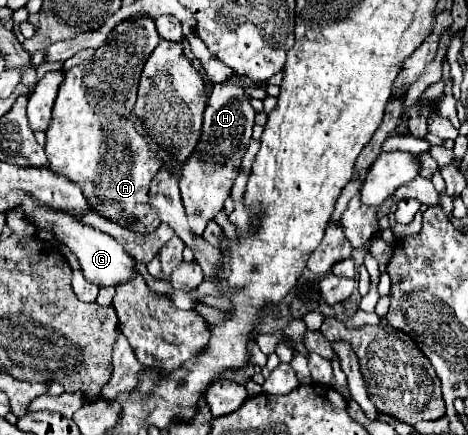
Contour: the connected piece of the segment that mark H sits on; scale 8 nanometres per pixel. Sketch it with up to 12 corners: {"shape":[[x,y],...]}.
{"shape":[[213,85],[201,139],[181,165],[188,224],[201,235],[231,193],[255,109]]}

